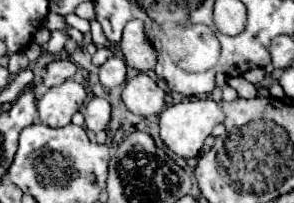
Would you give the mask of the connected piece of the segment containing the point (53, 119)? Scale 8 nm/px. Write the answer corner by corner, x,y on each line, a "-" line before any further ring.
67,79
65,83
47,89
37,101
39,121
49,127
65,127
71,123
73,113
77,113
85,101
87,93
81,83

